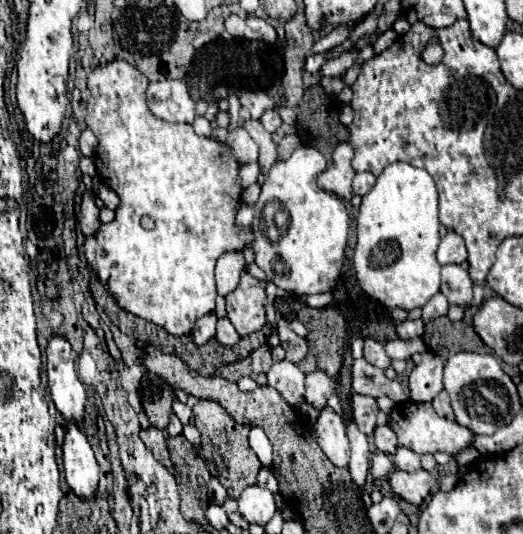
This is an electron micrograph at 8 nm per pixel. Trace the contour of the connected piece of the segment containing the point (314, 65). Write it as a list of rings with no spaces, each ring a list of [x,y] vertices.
[[[323,52],[323,54],[315,54],[311,57],[307,58],[304,64],[304,70],[309,73],[317,72],[323,64],[325,64],[327,58],[325,58],[327,54]]]

